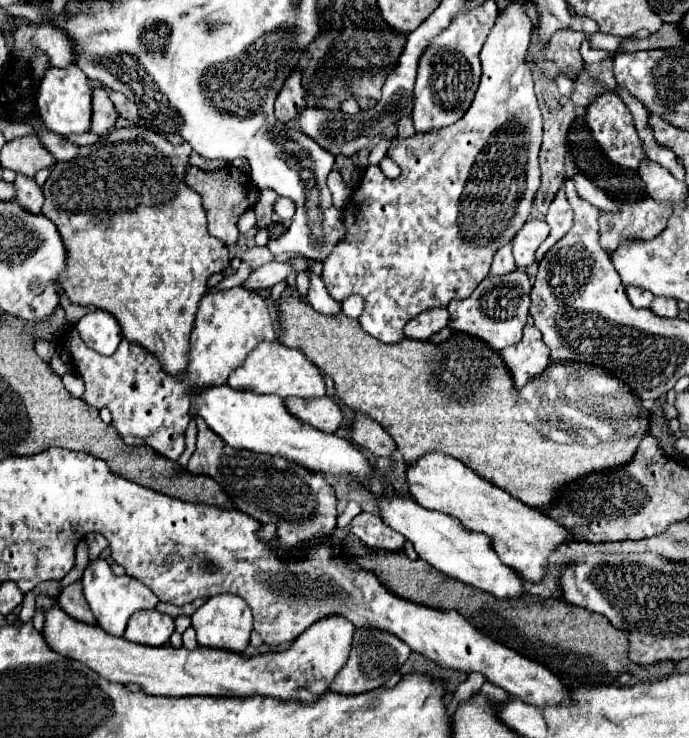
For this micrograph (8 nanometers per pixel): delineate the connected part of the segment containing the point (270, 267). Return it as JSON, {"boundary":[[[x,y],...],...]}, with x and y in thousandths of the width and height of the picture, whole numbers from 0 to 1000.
{"boundary":[[[395,354],[395,356],[386,356],[383,362],[377,364],[366,364],[360,378],[351,383],[351,389],[363,392],[363,394],[374,394],[374,392],[392,392],[395,386],[401,386],[403,381],[415,378],[424,367],[424,359],[421,356],[403,356],[403,354]]]}

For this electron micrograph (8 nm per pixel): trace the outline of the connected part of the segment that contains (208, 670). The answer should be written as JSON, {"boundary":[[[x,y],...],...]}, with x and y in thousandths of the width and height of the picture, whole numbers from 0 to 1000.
{"boundary":[[[84,820],[67,831],[61,852],[61,860],[75,882],[128,901],[157,923],[177,928],[194,925],[218,942],[395,942],[401,947],[433,947],[438,953],[450,953],[476,936],[482,920],[505,896],[511,858],[514,850],[505,839],[479,833],[476,839],[464,839],[464,844],[447,850],[447,855],[441,855],[441,860],[435,860],[435,866],[430,866],[430,871],[424,871],[424,877],[412,885],[354,890],[348,885],[299,877],[287,877],[282,882],[267,877],[212,877],[180,863],[154,860],[154,855],[142,847],[116,844],[113,839],[99,836]]]}

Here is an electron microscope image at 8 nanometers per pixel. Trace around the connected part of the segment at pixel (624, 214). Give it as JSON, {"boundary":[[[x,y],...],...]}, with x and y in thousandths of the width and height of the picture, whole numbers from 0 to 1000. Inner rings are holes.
{"boundary":[[[935,270],[926,275],[906,275],[894,289],[871,283],[871,332],[888,343],[909,324],[949,324],[967,308],[972,278]]]}

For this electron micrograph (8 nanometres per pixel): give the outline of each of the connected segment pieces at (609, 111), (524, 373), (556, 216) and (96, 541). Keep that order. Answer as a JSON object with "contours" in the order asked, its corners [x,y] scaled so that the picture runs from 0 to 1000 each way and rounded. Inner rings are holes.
{"contours":[[[[871,126],[871,131],[859,134],[856,145],[853,145],[853,172],[859,175],[865,191],[871,194],[871,199],[880,205],[880,210],[911,229],[926,229],[935,218],[940,218],[940,210],[932,199],[932,188],[923,180],[923,172],[917,167],[917,153],[911,150],[911,145],[903,140],[900,131],[894,131],[891,126]]],[[[775,440],[761,443],[761,457],[755,465],[726,476],[726,486],[743,508],[746,524],[761,524],[772,511],[784,508],[795,492],[795,470],[787,462],[784,449]]],[[[819,253],[810,259],[807,270],[798,275],[798,283],[795,283],[795,291],[792,291],[792,302],[798,305],[798,318],[795,318],[795,324],[781,335],[781,340],[778,340],[778,356],[784,356],[787,348],[790,348],[790,343],[792,343],[810,324],[816,324],[816,321],[824,316],[824,310],[830,308],[830,283],[827,283],[827,278],[824,278],[824,272],[821,272]]],[[[136,722],[136,725],[128,725],[128,728],[125,728],[125,738],[128,738],[131,757],[142,757],[145,749],[148,749],[148,744],[157,741],[157,733],[154,733],[151,728],[145,728],[145,725]]]]}

